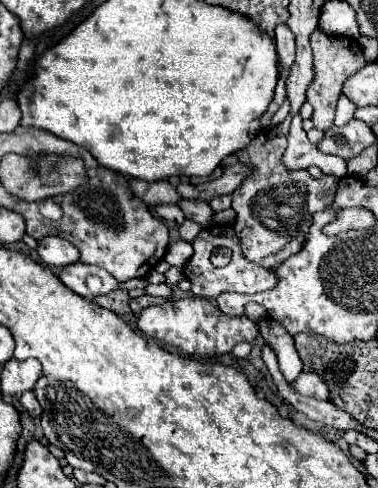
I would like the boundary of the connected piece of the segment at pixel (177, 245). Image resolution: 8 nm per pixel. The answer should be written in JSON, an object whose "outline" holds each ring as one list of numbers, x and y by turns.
{"outline":[[180,240,180,242,174,242,174,244,170,244,170,246,168,246,164,260,166,260,170,266,184,268,184,264,190,260,190,256,192,256,192,254,194,254,192,244,190,244,190,242]]}

